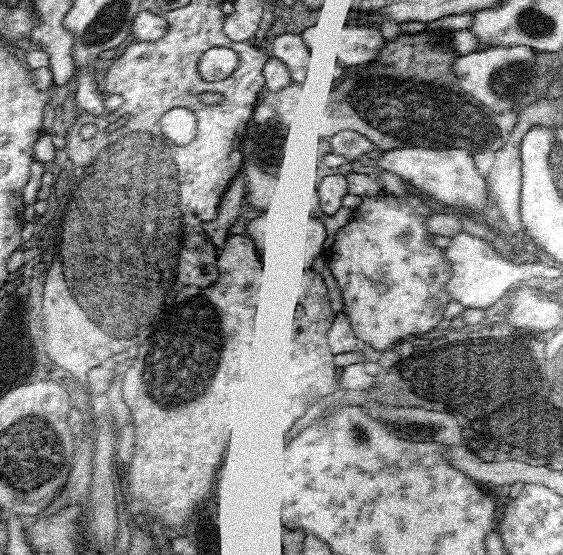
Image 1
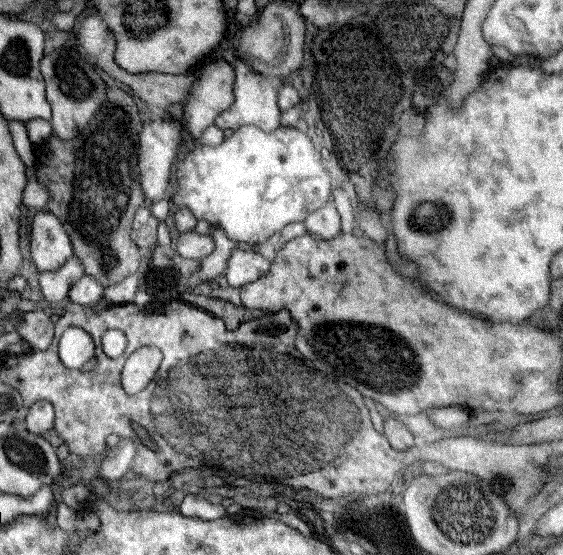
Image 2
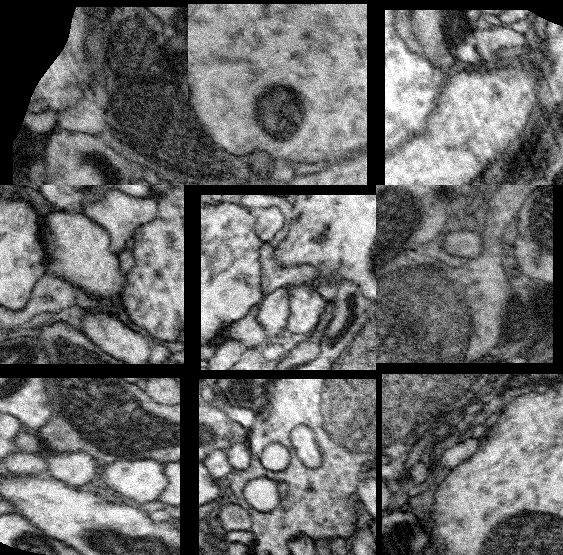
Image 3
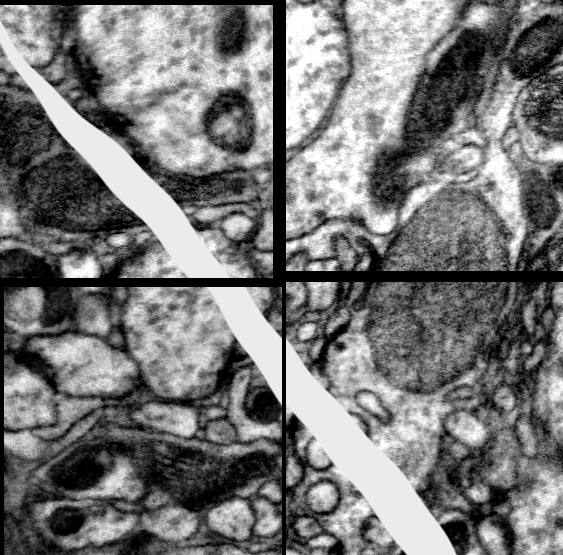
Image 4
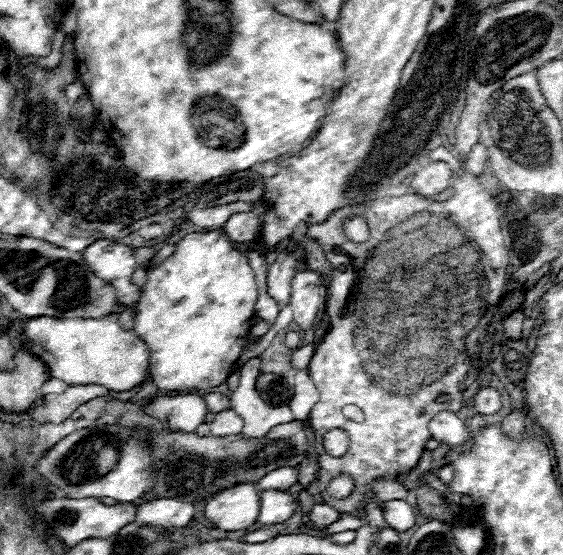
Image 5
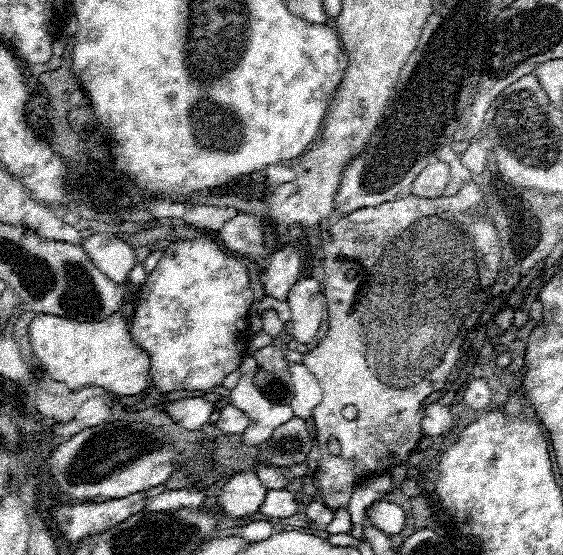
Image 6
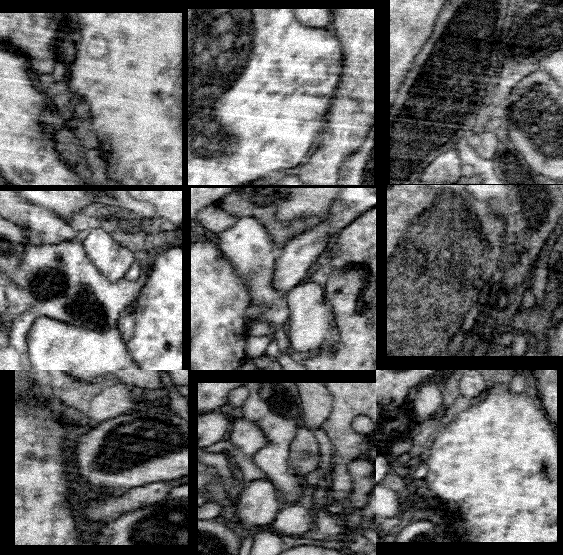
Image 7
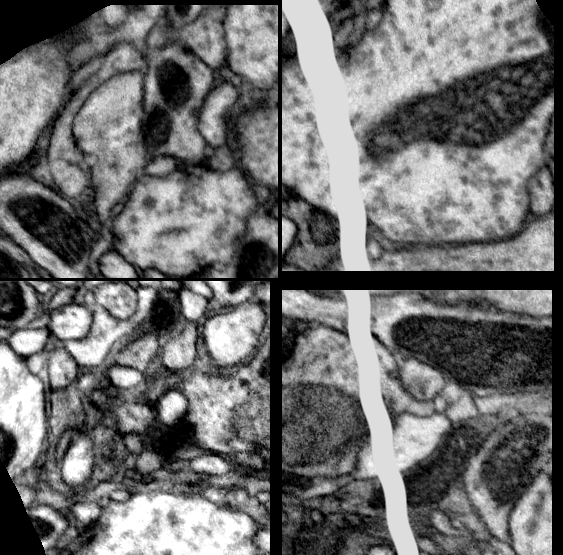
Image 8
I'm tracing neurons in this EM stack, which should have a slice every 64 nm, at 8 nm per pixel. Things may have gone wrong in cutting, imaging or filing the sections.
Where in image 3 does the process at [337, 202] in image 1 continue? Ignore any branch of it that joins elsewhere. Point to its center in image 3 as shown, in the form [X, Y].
[225, 356]

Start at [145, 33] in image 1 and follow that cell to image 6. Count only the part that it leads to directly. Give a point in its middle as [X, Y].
[389, 517]

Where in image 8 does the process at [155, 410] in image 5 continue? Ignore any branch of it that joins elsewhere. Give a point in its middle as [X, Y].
[114, 268]

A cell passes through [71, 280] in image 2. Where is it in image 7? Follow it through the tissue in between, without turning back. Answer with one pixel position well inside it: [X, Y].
[291, 520]

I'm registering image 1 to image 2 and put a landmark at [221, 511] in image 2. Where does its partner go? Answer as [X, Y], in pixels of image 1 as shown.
[30, 199]

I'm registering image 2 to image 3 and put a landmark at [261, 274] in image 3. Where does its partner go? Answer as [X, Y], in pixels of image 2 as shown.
[277, 236]

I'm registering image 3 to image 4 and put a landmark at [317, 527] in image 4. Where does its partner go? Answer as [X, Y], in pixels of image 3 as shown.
[247, 520]

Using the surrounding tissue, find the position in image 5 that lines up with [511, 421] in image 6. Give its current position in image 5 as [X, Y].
[517, 422]

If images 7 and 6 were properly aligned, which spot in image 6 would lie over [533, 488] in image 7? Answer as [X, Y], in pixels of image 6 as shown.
[527, 501]

